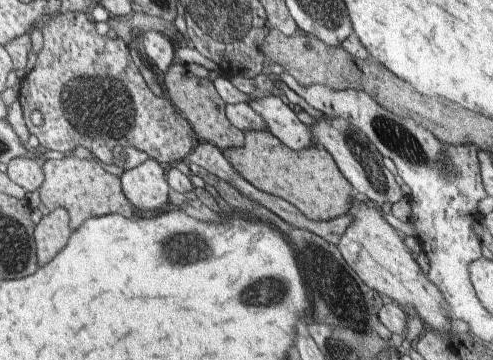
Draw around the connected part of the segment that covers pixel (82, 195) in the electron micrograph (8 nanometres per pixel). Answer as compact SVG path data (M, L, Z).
M73 155L62 159L41 159L41 163L44 173L42 186L38 189L41 202L50 212L56 209L68 210L73 232L92 217L116 213L127 219L133 218L134 210L122 192L120 178L104 170L98 164L97 158L81 159Z

